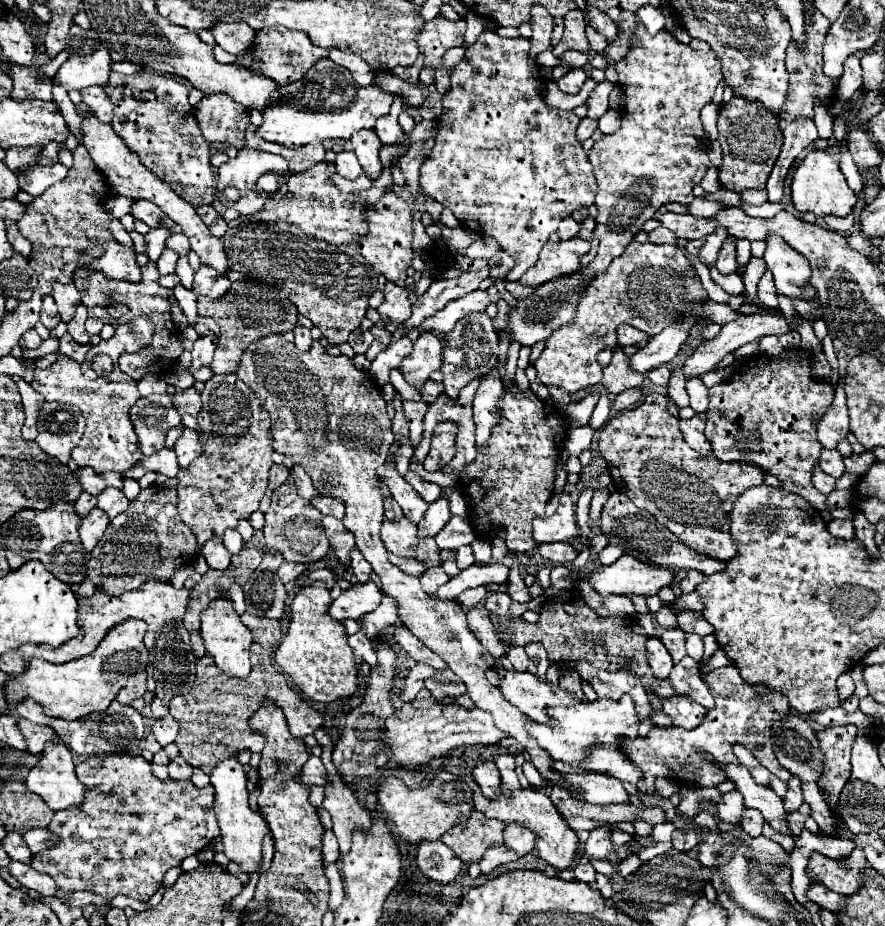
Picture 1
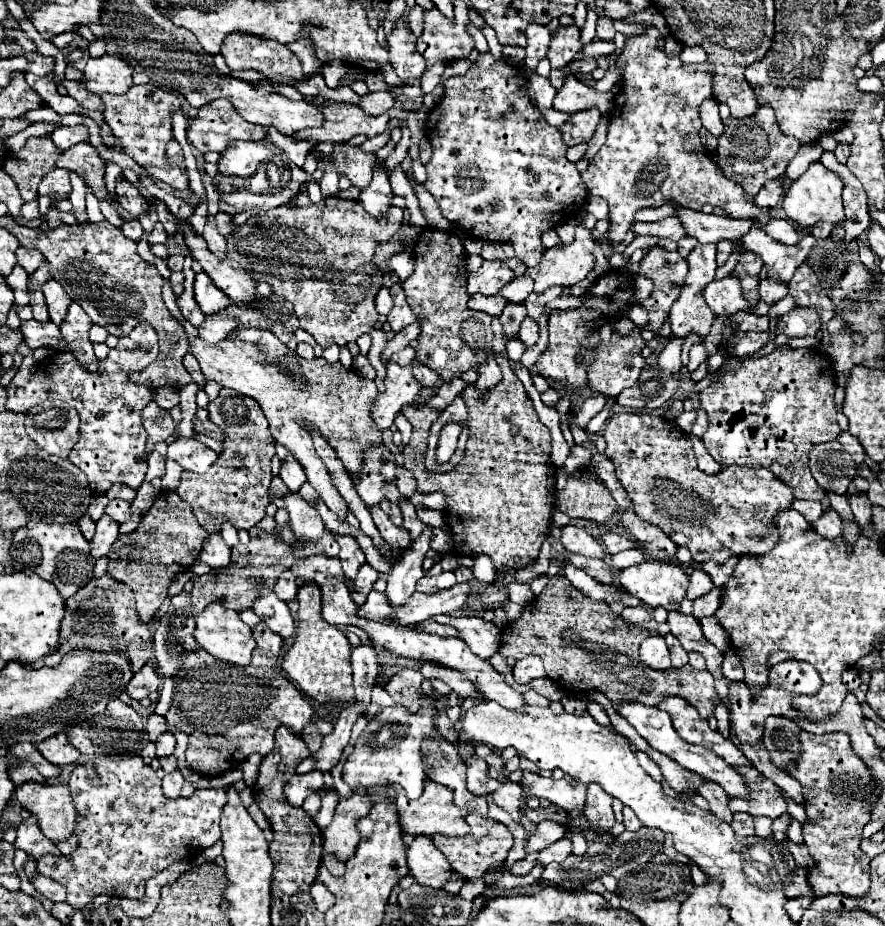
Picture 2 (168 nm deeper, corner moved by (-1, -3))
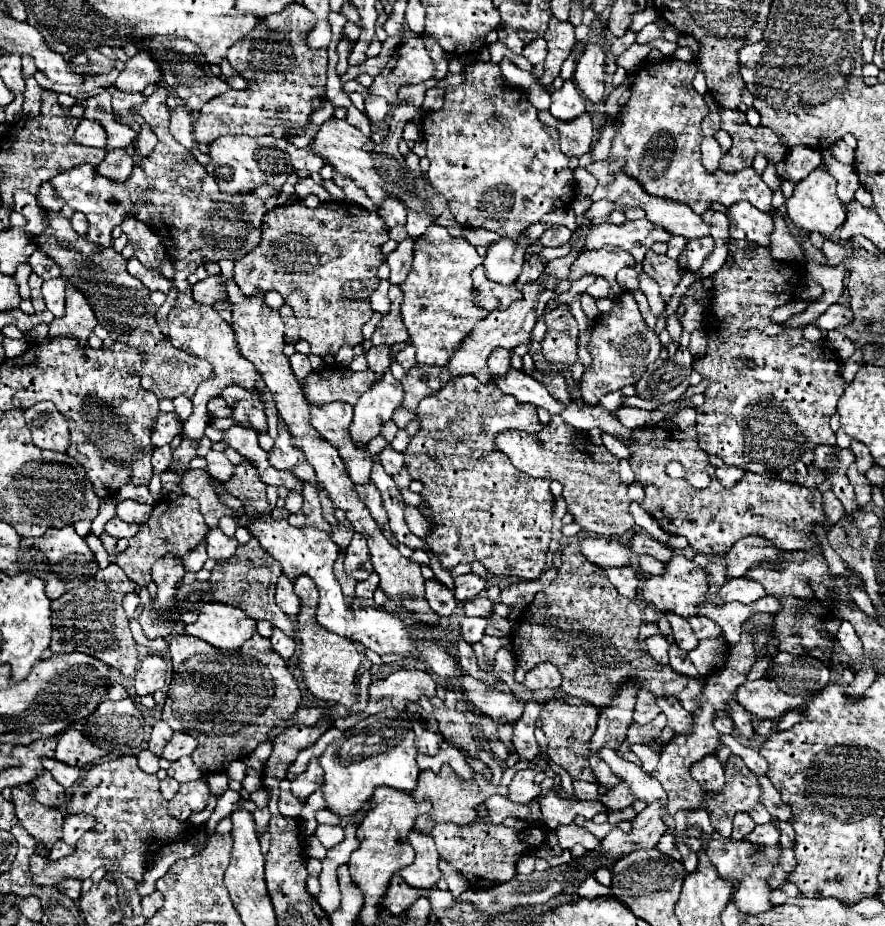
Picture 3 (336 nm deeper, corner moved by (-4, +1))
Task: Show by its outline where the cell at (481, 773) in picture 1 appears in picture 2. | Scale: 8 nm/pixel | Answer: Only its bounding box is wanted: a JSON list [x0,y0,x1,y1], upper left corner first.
[465,756,499,796]

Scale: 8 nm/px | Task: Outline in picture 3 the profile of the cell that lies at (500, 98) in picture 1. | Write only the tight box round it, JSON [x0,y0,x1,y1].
[422,60,576,240]

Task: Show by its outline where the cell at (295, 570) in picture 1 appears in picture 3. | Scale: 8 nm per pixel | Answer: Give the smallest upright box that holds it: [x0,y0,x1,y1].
[276,574,300,616]

